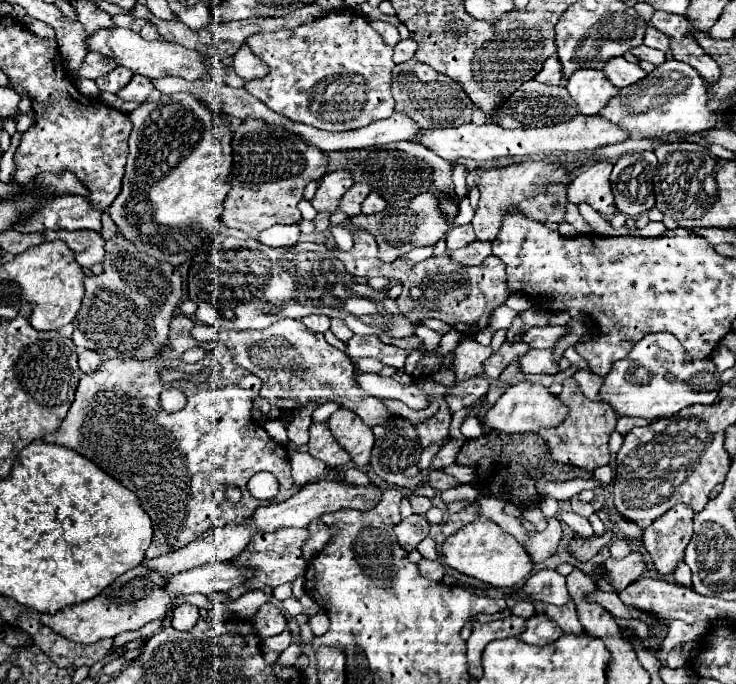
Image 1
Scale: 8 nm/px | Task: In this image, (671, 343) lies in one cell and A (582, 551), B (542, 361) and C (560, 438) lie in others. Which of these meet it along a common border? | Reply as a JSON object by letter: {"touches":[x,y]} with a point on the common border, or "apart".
{"A":"apart","B":"apart","C":{"touches":[611,407]}}

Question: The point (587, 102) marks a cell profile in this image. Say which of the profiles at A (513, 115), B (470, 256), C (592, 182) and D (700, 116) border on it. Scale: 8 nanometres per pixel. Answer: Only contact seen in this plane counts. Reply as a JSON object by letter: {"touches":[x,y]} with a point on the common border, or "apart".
{"A":{"touches":[572,98]},"B":"apart","C":"apart","D":{"touches":[608,101]}}

